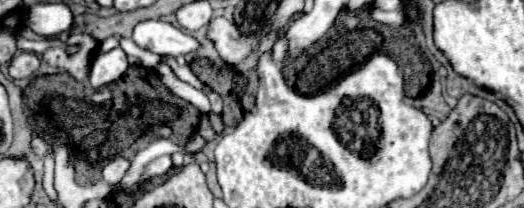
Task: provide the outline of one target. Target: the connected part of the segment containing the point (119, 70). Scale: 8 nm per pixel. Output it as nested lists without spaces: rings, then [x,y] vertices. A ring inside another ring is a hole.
[[[114,48],[106,54],[96,56],[96,62],[92,62],[90,68],[90,84],[92,88],[100,88],[104,84],[112,84],[118,78],[124,76],[124,72],[128,70],[128,62],[126,62],[126,54],[122,48]]]

